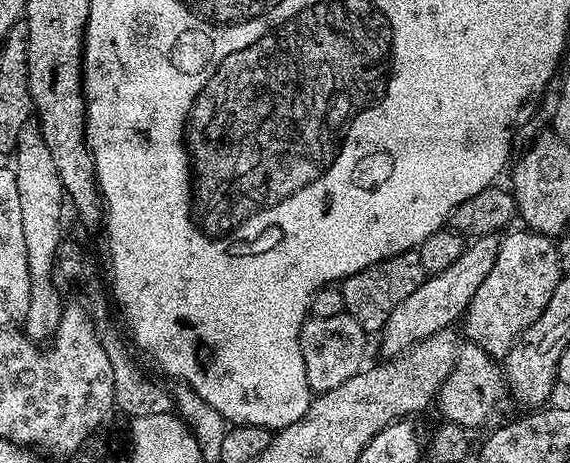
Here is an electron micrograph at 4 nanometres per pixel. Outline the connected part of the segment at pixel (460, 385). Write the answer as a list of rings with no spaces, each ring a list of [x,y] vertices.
[[[458,343],[451,374],[447,374],[443,386],[437,391],[435,404],[436,407],[441,407],[441,412],[445,415],[442,417],[450,424],[474,430],[480,424],[487,423],[504,400],[507,400],[507,385],[502,365],[477,344]]]

